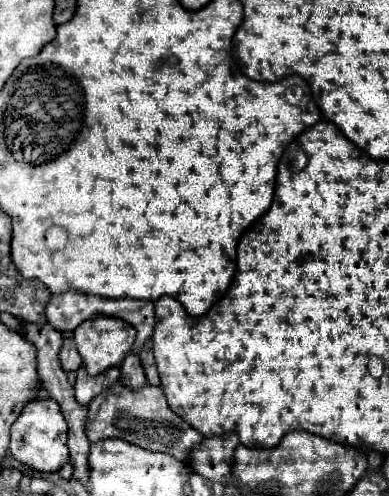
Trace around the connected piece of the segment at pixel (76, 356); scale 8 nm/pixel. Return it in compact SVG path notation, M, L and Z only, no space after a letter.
M64 339L64 345L62 345L58 357L60 357L64 371L76 371L82 365L82 359L80 359L80 353L76 351L74 339Z

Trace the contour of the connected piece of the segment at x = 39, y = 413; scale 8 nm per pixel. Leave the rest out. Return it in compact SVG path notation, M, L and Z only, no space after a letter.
M38 399L28 403L16 423L12 425L12 439L10 439L10 453L22 465L40 471L40 473L54 473L68 461L68 445L66 445L66 421L60 413L60 407L54 399Z

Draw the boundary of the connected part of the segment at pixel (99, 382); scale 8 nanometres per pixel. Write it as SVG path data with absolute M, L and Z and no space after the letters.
M80 367L76 373L78 373L78 379L76 379L74 391L76 391L76 401L82 403L82 405L88 405L98 393L102 393L104 389L114 385L118 381L118 377L120 377L118 367L110 367L108 371L100 373L96 377L90 377L84 367Z

